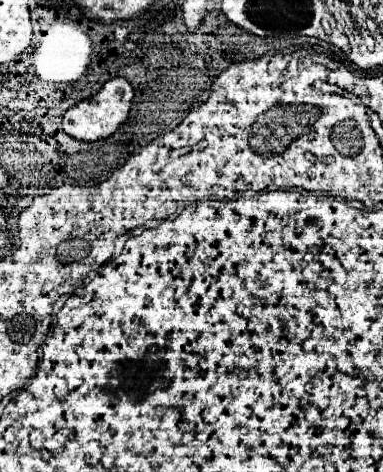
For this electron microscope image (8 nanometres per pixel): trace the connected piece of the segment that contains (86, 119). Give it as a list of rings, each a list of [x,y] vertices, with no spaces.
[[[115,77],[115,79],[107,81],[103,85],[103,89],[95,97],[77,103],[75,107],[71,107],[65,113],[65,117],[63,117],[63,131],[67,135],[71,135],[73,139],[85,141],[85,143],[93,143],[93,141],[111,137],[129,119],[131,95],[133,95],[133,89],[123,77]]]

